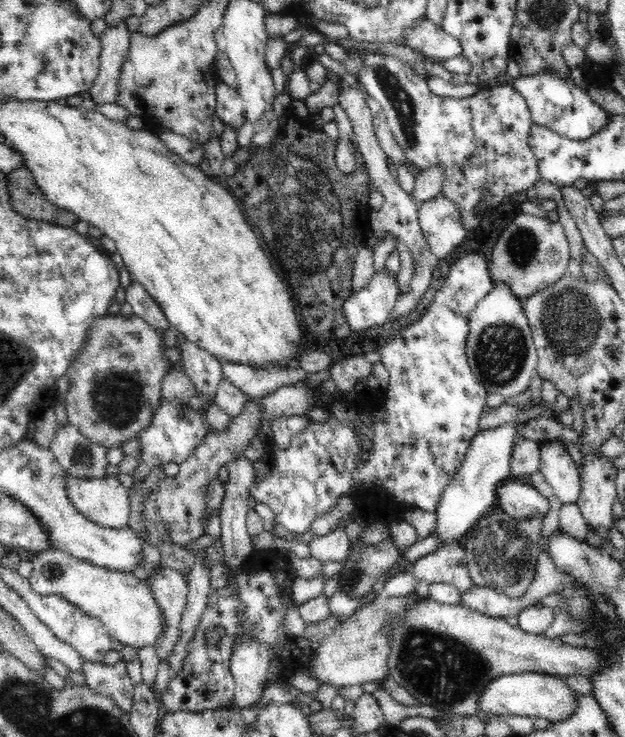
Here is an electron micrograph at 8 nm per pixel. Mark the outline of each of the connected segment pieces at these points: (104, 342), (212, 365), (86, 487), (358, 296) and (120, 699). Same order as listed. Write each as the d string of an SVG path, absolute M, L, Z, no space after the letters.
M116 310L102 316L92 324L86 345L66 371L69 378L65 407L68 422L90 442L102 446L120 447L125 440L136 438L150 424L161 402L161 382L174 363L165 357L168 347L163 342L163 332L156 331L144 319L131 315L124 317Z
M181 336L178 337L177 345L175 348L180 351L179 361L196 385L196 396L206 399L202 408L198 410L206 416L206 408L215 402L218 384L223 378L222 363L208 351L184 340Z
M66 474L64 478L64 490L68 493L68 499L81 515L86 516L94 524L104 528L126 528L130 518L130 498L124 485L116 477L104 478L76 478Z
M385 268L344 302L344 316L352 331L364 331L389 321L400 294L396 280Z
M84 660L82 670L85 684L98 694L111 698L124 714L130 715L134 704L134 686L128 675L126 663L119 660L114 665Z

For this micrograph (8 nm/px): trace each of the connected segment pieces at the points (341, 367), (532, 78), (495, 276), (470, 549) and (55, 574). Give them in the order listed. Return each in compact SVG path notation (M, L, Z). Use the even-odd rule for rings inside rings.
M380 351L349 356L333 364L330 369L331 378L341 391L340 394L354 391L358 382L366 382L376 362L381 362Z
M546 70L528 76L521 74L509 82L526 99L534 126L553 130L570 140L586 140L607 123L607 113L592 100L588 91L563 74Z
M519 213L512 218L512 222L506 226L498 241L491 244L489 258L489 272L494 286L506 284L512 290L521 303L530 299L536 292L540 292L546 286L552 286L556 280L560 280L568 271L570 249L568 238L562 224L558 221L551 221L546 215Z
M489 511L478 519L464 544L466 566L474 584L493 588L512 598L520 598L536 574L542 526L542 517L515 519L500 511L496 514Z
M60 550L41 551L31 563L33 569L28 579L38 594L57 594L80 608L86 616L101 620L108 634L123 645L138 650L153 648L161 635L165 616L145 581L138 580L133 573L102 568Z

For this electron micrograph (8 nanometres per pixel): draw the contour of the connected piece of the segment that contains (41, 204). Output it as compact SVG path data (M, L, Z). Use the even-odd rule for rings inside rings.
M16 168L6 174L10 205L18 214L28 219L36 219L65 227L73 227L79 221L70 211L57 207L40 192L34 177L28 169Z

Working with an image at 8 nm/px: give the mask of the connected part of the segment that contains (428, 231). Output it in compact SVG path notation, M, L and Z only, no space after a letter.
M442 193L421 204L419 225L430 251L439 260L448 256L466 238L467 230L462 227L456 202L446 199Z

